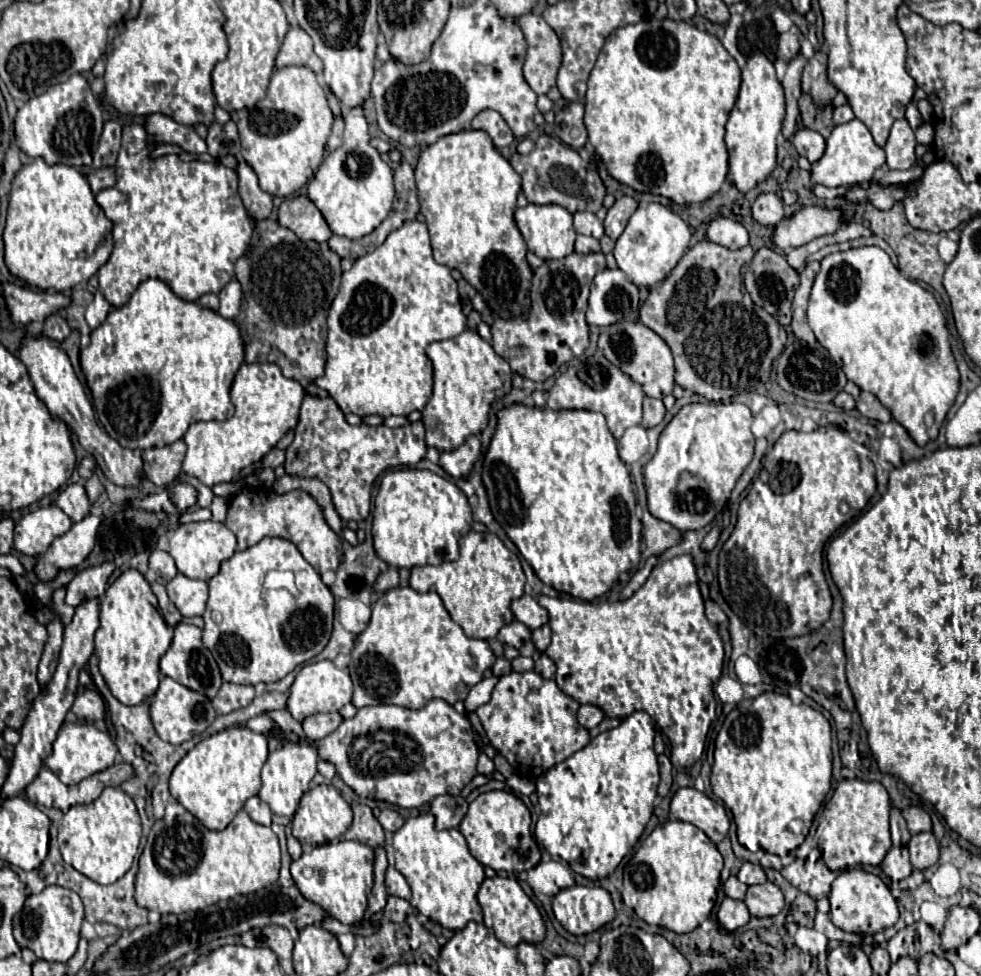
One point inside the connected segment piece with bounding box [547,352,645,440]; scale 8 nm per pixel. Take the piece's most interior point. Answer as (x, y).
(597, 385)

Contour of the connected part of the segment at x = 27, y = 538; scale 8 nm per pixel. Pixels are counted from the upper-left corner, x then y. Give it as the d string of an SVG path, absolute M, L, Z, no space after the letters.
M55 504L37 508L15 524L13 546L27 556L39 556L51 546L57 536L69 532L71 524L73 522L69 516Z

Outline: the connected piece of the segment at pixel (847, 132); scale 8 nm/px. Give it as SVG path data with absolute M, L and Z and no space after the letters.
M851 120L845 124L839 124L833 128L831 136L827 138L827 150L819 162L813 164L811 178L817 184L823 186L843 186L843 184L855 184L855 182L867 182L879 170L885 166L885 150L879 146L867 126L861 120Z

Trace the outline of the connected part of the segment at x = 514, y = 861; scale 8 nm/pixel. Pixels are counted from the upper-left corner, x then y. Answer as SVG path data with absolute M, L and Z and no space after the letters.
M491 790L479 794L467 810L459 830L463 832L471 854L493 870L505 870L509 874L521 874L535 868L541 862L541 848L531 834L531 812L519 796L507 790Z

